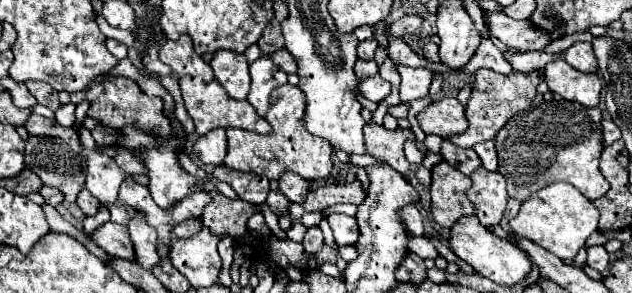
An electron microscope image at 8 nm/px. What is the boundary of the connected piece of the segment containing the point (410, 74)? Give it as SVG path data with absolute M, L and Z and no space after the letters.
M397 65L397 71L401 75L401 101L409 103L413 99L419 99L419 97L425 97L429 93L429 85L431 85L431 77L433 73L429 69L413 69L413 67L401 67Z

